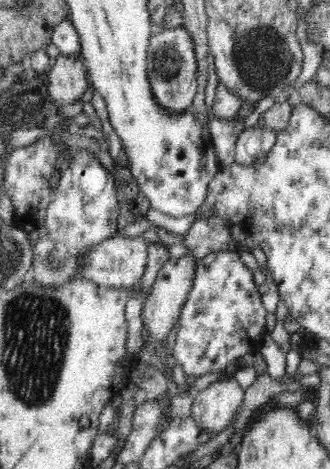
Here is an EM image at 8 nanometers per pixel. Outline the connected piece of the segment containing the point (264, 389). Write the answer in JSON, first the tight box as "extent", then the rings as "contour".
{"extent":[234,372,286,431],"contour":[[[265,372],[258,374],[255,381],[244,392],[243,404],[234,419],[235,431],[242,430],[251,420],[252,412],[284,390],[286,390],[285,383],[278,382],[278,378],[274,379]]]}

